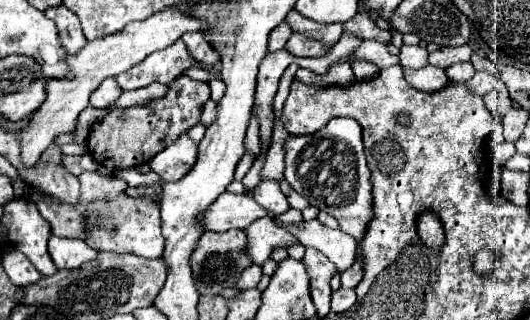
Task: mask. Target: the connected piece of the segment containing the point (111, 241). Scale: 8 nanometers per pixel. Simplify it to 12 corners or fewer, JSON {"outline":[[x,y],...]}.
{"outline":[[123,192],[89,212],[95,250],[161,258],[159,202]]}

